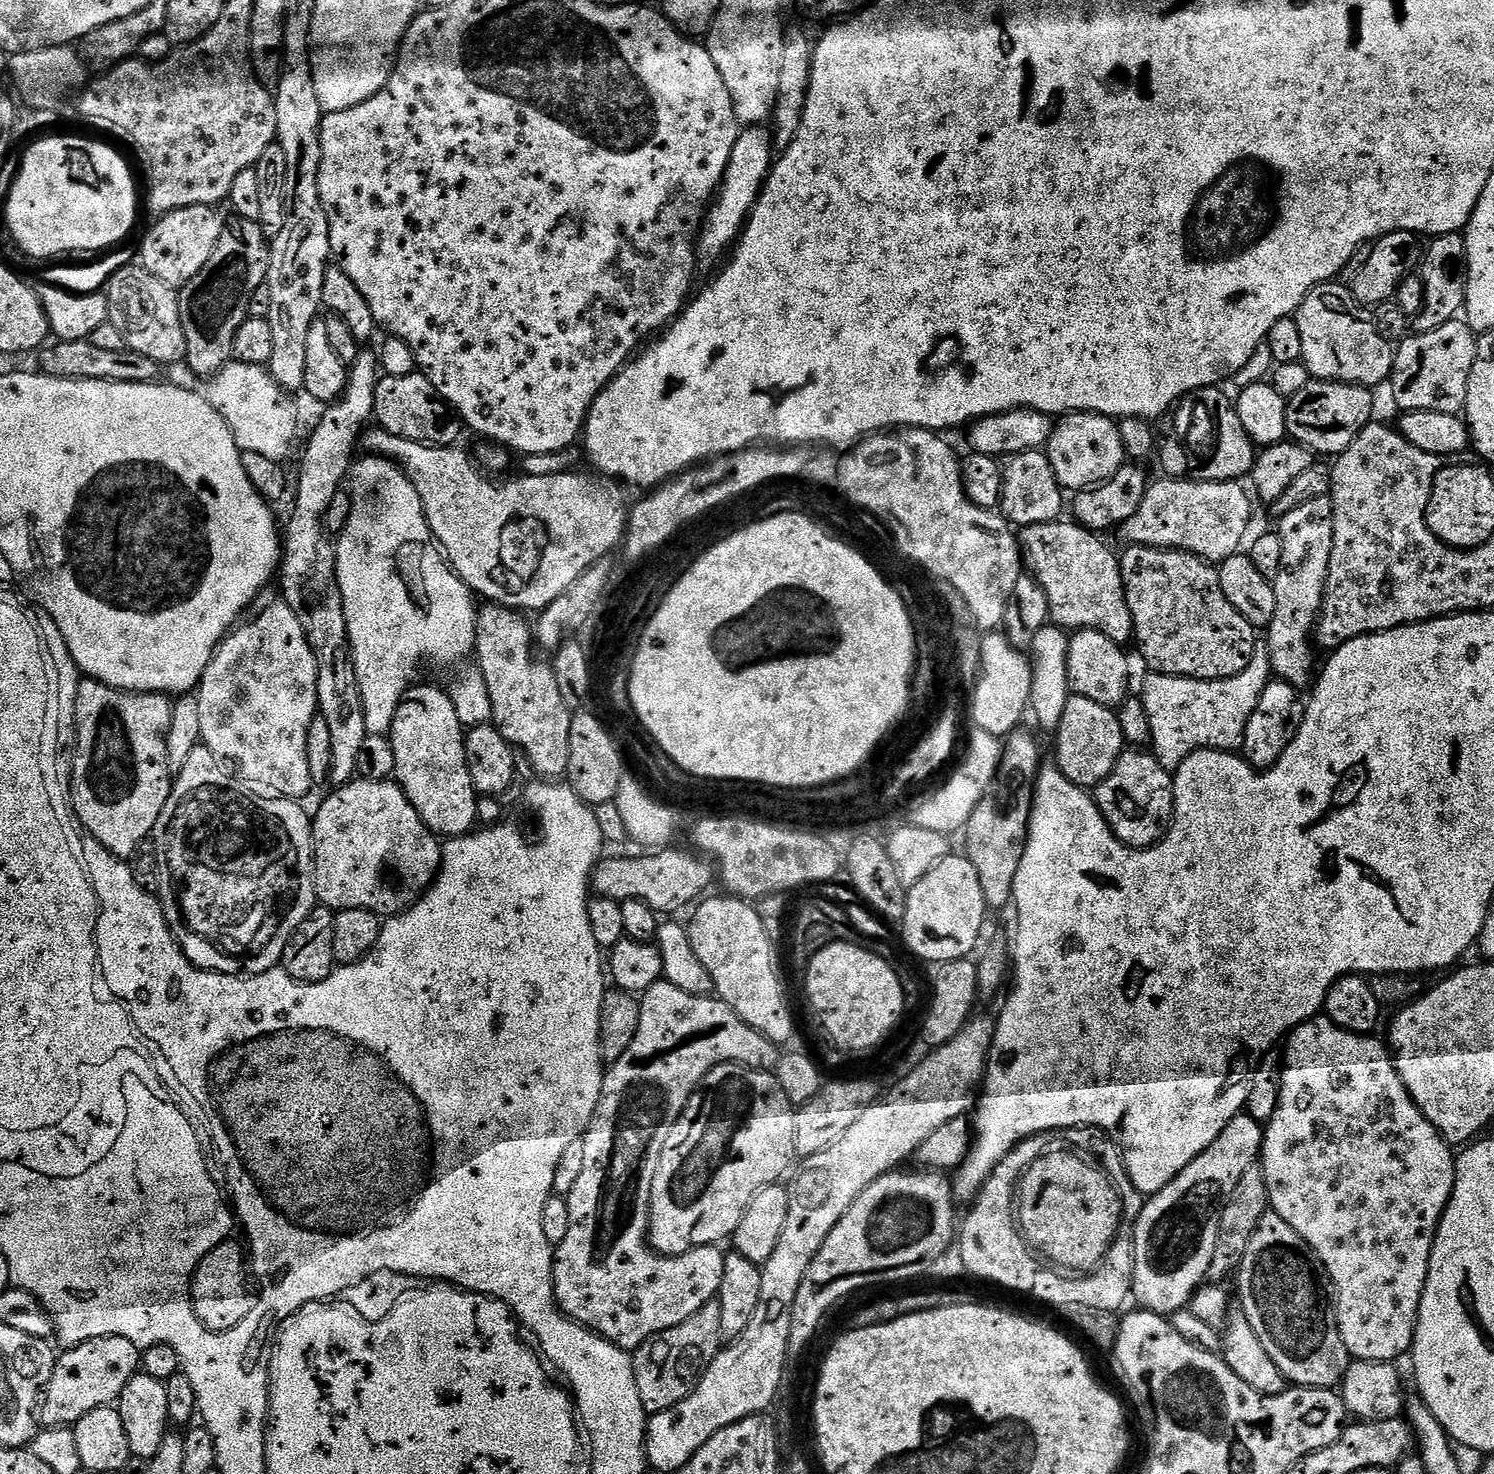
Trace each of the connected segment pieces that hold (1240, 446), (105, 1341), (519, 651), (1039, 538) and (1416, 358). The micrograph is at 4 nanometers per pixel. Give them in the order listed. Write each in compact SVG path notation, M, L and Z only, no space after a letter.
M1223 387L1200 388L1194 395L1189 394L1179 401L1175 409L1180 420L1196 419L1196 448L1188 453L1188 471L1197 480L1243 481L1251 473L1258 455L1257 445L1242 428L1233 397L1223 392Z
M94 1338L76 1348L67 1349L63 1355L56 1361L38 1408L39 1423L48 1430L75 1426L82 1418L86 1418L86 1414L90 1414L90 1410L115 1405L122 1390L126 1390L126 1382L137 1376L142 1368L141 1345L130 1338Z
M488 604L479 609L476 618L476 650L474 660L480 663L478 674L484 679L488 691L488 708L502 738L506 738L513 749L519 750L532 763L532 768L540 778L560 778L568 771L570 762L570 722L573 713L562 702L562 693L558 691L558 678L554 678L551 663L535 660L532 657L534 649L534 628L528 624L521 613L502 608L498 604Z
M1061 518L1019 529L1023 567L1046 590L1048 615L1055 627L1098 630L1115 644L1127 645L1127 640L1129 643L1133 639L1134 622L1124 597L1117 553L1112 553L1097 533L1075 522L1067 524L1066 520Z
M1457 318L1446 322L1446 326L1438 326L1438 330L1430 330L1419 334L1409 334L1399 341L1394 352L1392 362L1392 396L1396 404L1404 412L1421 412L1434 410L1435 412L1450 412L1460 414L1464 411L1464 403L1470 386L1470 374L1476 361L1477 333L1463 319Z

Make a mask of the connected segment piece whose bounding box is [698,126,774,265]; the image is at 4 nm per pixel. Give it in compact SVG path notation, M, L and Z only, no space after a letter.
M764 126L745 127L734 142L730 162L724 171L724 180L718 189L718 199L709 207L704 223L700 225L698 256L703 263L705 260L708 264L719 265L729 255L730 249L740 239L744 223L748 221L752 207L756 205L756 200L764 189L773 163L774 149L769 129Z

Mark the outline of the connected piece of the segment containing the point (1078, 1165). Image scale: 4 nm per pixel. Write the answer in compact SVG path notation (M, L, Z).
M1049 1150L1037 1155L1034 1166L1026 1169L1020 1179L1018 1227L1029 1245L1057 1269L1072 1274L1096 1271L1123 1223L1120 1191L1091 1159L1075 1151Z

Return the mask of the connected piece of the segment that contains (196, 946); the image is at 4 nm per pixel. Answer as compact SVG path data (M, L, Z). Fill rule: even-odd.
M199 746L190 751L190 756L181 772L174 776L172 793L162 810L162 814L156 823L154 833L155 847L164 848L162 860L166 865L166 879L160 885L159 899L164 906L164 916L172 928L180 949L186 954L186 958L195 966L205 972L224 972L227 976L257 976L277 967L283 961L284 951L298 926L317 907L316 898L316 858L312 851L312 822L309 813L304 813L303 803L283 798L273 798L268 794L261 794L253 790L249 785L241 782L209 748Z

